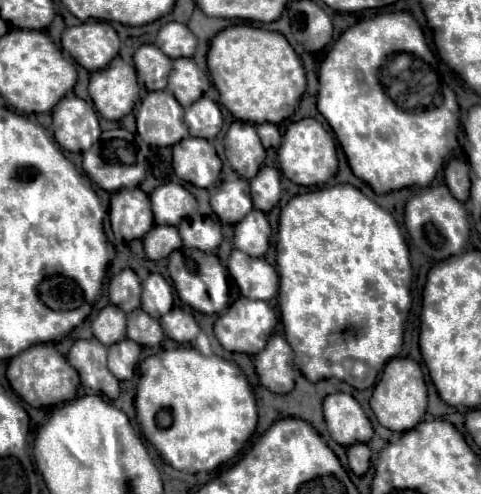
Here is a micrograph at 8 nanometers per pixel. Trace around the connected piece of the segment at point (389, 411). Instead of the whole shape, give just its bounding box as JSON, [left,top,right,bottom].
[371,358,427,432]

